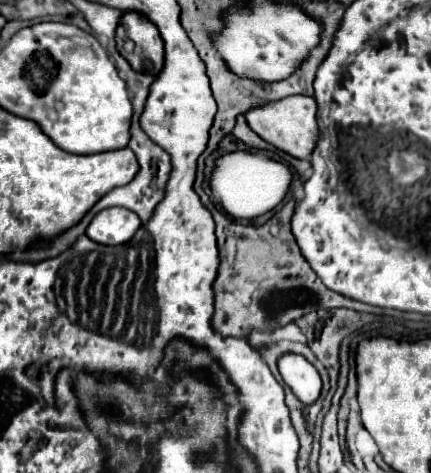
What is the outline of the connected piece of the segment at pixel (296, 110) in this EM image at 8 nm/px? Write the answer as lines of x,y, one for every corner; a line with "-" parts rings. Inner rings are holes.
286,96
276,102
268,102
264,106
248,110
244,114
248,120
248,126
268,144
292,154
294,158
308,158
314,142
318,138
318,126
316,126
316,102
310,96

